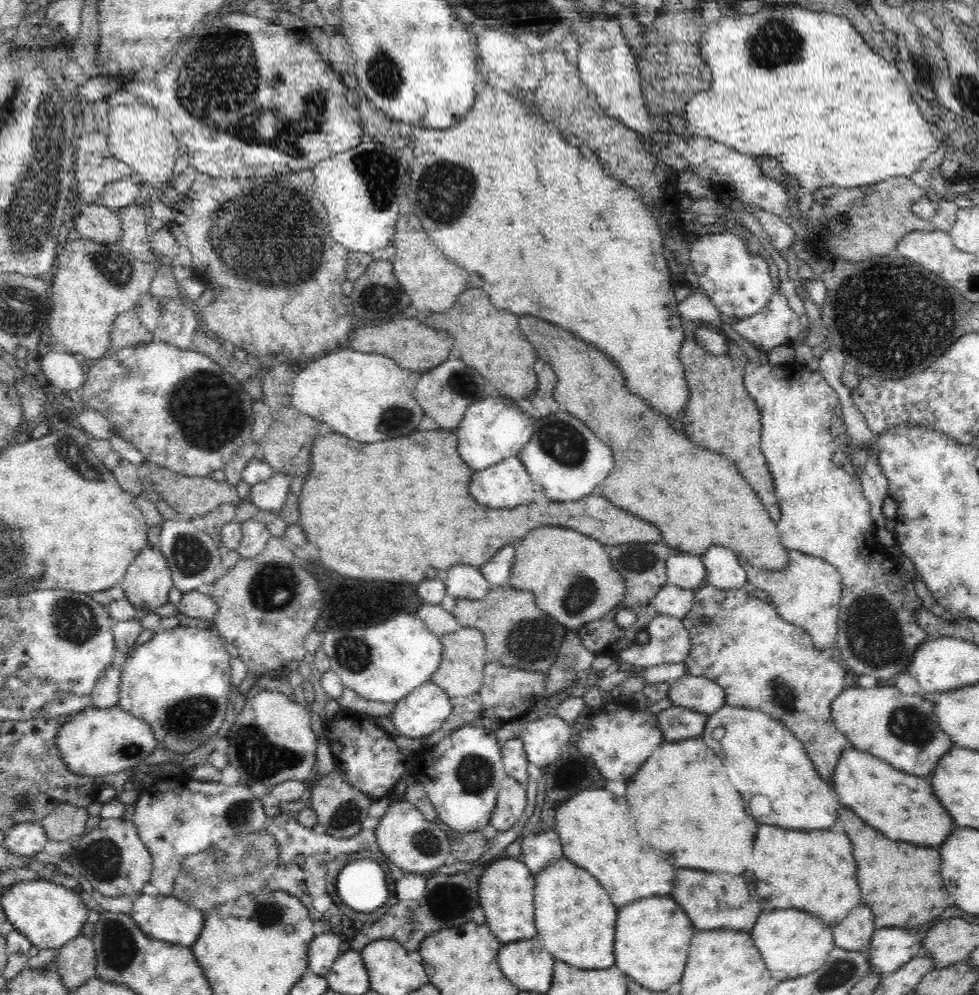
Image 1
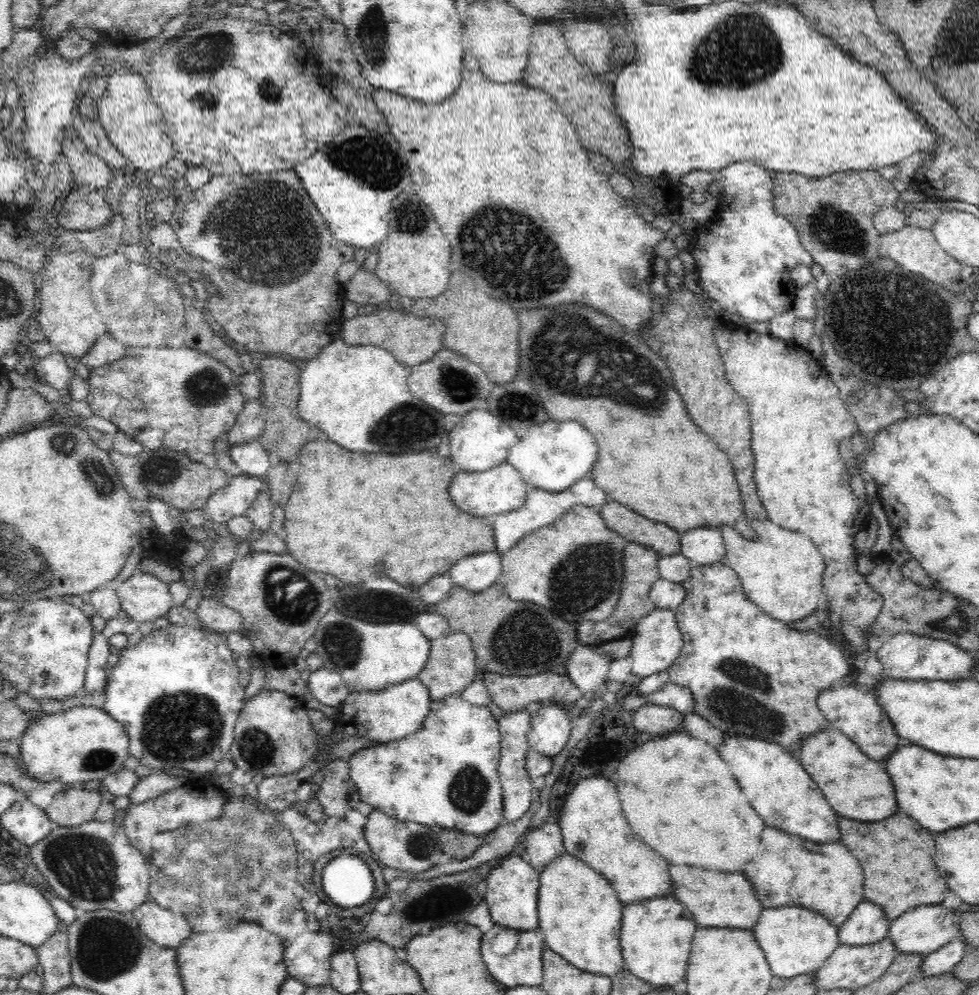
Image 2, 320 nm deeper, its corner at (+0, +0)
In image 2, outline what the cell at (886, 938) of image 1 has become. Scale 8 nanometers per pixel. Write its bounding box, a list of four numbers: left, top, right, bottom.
[888,904,960,955]

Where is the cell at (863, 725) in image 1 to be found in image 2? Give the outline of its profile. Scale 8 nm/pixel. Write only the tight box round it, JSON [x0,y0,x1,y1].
[817,683,899,762]

